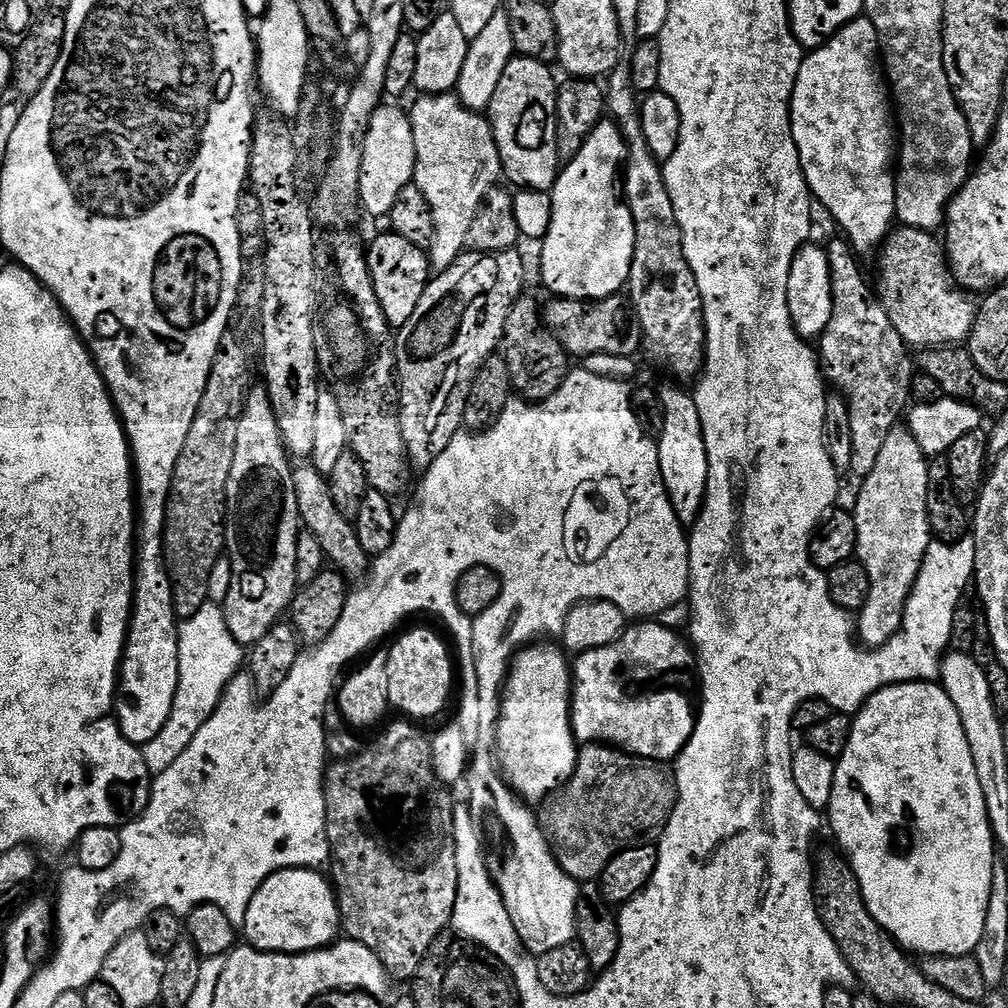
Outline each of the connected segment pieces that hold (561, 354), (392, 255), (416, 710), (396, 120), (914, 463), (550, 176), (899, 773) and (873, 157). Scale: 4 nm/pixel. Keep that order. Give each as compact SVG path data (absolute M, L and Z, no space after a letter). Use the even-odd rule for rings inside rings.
M521 295L516 305L510 310L510 318L506 318L504 327L503 347L508 352L503 353L506 366L510 370L510 378L515 395L529 402L543 402L550 398L562 386L570 371L568 352L558 342L554 333L542 330L542 308L538 303ZM541 328L541 332L540 332Z
M385 231L385 236L380 236L372 245L367 245L368 269L370 278L374 282L374 294L378 294L378 302L382 306L382 314L387 318L388 324L394 330L406 326L414 310L418 310L418 302L426 290L430 279L430 256L423 248L419 248L414 242L406 242L406 238L396 235L395 232Z
M416 628L413 632L408 632L404 637L401 638L400 641L397 642L396 645L391 645L388 648L388 703L391 705L393 709L396 708L400 712L405 712L408 716L413 716L416 720L428 720L431 716L436 716L440 711L443 710L444 707L448 704L448 695L452 692L452 668L454 672L454 660L451 656L448 657L448 648L443 644L442 641L439 640L438 637L435 636L434 633L431 632L428 628Z
M388 102L376 109L370 118L366 146L362 150L362 178L360 179L360 208L372 216L387 217L398 194L416 179L416 151L412 118L407 111Z
M907 427L893 428L890 438L882 446L882 454L878 454L878 463L870 474L863 477L860 493L856 496L856 529L858 542L856 543L855 559L866 570L870 578L870 598L866 598L866 606L858 613L858 640L863 647L878 649L899 630L904 617L904 607L910 598L910 590L918 578L928 553L929 544L934 537L928 525L928 511L926 510L926 486L928 485L929 457L918 446Z
M517 55L506 66L486 111L498 146L503 175L506 180L508 176L509 185L517 184L515 187L520 190L551 193L562 167L556 145L558 80L552 77L548 68L551 67L543 60Z
M917 682L915 684L891 684L888 688L881 688L879 692L875 692L872 697L864 703L863 708L855 713L852 722L852 733L850 734L850 742L846 742L846 750L836 760L836 777L834 778L834 790L830 794L830 802L826 809L826 820L832 823L832 832L836 835L839 851L843 853L849 864L852 865L854 874L860 883L862 890L862 898L864 904L870 910L870 914L878 922L878 926L882 926L884 931L900 945L901 948L909 953L915 954L920 952L921 957L926 956L967 956L975 953L978 946L978 938L982 938L982 926L986 926L986 910L990 906L990 886L992 885L993 868L998 863L998 845L992 838L992 827L988 821L986 814L986 798L980 796L980 787L978 786L978 774L972 772L972 755L970 754L970 742L964 740L964 731L962 730L962 718L958 718L958 710L954 710L954 702L950 702L950 698L944 693L943 687L936 682Z
M857 18L850 21L846 27L825 40L818 48L813 48L805 55L802 66L798 70L798 78L792 95L792 133L796 149L800 155L800 165L804 171L804 177L808 183L809 193L836 219L836 224L841 228L843 235L849 244L856 249L857 253L875 253L879 249L889 232L894 227L896 220L896 172L894 161L898 156L898 124L894 119L894 101L890 95L890 89L886 83L885 73L882 71L880 56L880 39L874 30L874 22L867 18Z

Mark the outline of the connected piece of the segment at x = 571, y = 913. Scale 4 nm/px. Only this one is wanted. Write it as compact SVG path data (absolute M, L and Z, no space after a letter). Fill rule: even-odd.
M510 798L504 799L496 812L512 842L510 854L504 862L492 858L490 866L524 948L538 958L575 939L579 883L561 870L537 815L535 818L519 799Z

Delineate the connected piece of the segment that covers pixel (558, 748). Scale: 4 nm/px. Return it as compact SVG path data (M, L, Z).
M540 642L535 646L525 647L516 653L508 673L508 679L502 689L500 702L500 719L496 724L495 751L500 752L500 768L506 779L521 801L540 800L544 802L560 791L562 785L572 776L576 768L578 741L572 733L572 686L573 673L570 671L570 660L559 647L547 648L547 643Z

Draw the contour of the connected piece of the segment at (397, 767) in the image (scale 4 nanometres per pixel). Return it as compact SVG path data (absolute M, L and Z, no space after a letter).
M416 736L413 740L404 740L393 748L384 748L381 752L361 751L347 760L336 760L324 773L324 798L326 800L326 822L328 823L328 850L330 853L330 883L336 893L336 905L340 907L340 927L343 935L350 940L362 942L382 962L389 977L393 981L411 981L415 977L418 966L422 966L422 958L434 946L439 936L449 931L452 923L452 912L456 908L458 898L458 862L456 861L456 843L454 842L454 814L456 808L452 804L452 796L447 787L436 777L432 765L432 746L427 739Z

